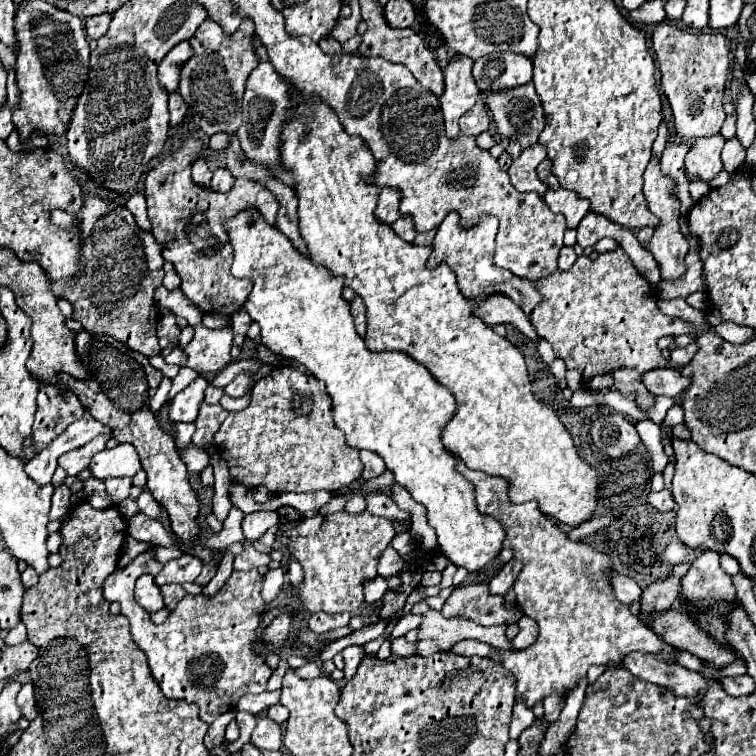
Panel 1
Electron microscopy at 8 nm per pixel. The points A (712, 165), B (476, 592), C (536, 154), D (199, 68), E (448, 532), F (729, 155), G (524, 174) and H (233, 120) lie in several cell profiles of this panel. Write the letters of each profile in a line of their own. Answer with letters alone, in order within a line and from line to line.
A
B
C G
D H
E
F

